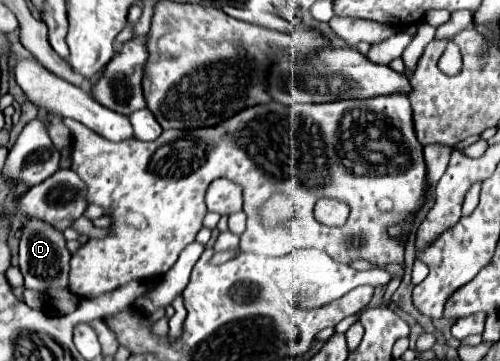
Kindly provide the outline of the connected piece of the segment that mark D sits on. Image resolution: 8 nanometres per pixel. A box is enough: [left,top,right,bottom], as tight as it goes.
[20,217,72,293]

